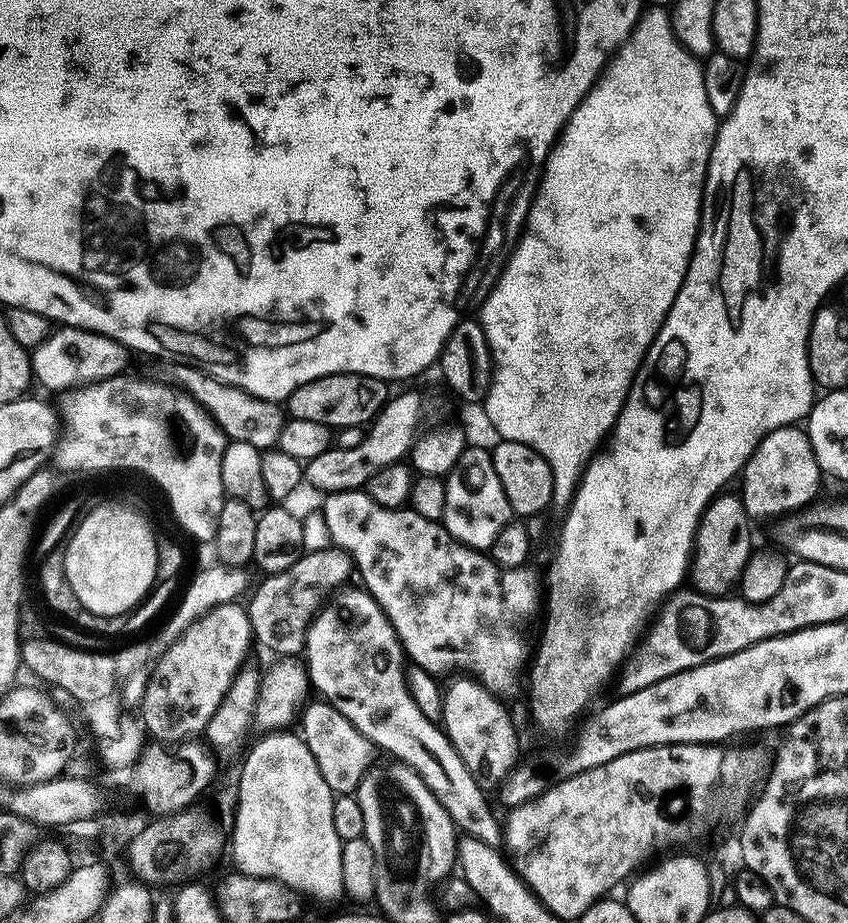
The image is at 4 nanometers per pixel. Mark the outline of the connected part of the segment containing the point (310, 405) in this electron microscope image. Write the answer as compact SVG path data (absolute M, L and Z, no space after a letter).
M353 372L323 376L306 386L300 386L286 401L286 412L291 419L320 423L329 430L360 428L371 425L376 415L390 399L389 385L378 378Z

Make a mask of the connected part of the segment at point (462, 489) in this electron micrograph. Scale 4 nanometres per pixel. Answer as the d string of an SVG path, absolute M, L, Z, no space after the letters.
M465 447L454 470L448 473L444 488L445 512L442 523L449 534L467 548L491 549L502 530L513 523L514 513L510 502L506 502L506 490L502 490L502 482L498 482L489 449Z

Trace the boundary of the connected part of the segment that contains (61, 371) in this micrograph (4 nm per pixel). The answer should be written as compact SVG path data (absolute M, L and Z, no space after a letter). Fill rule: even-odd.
M60 326L31 349L32 374L35 383L49 388L52 392L63 393L87 384L98 384L101 380L111 380L121 375L120 371L128 364L129 349L108 336L88 332L85 328ZM64 388L64 389L63 389Z

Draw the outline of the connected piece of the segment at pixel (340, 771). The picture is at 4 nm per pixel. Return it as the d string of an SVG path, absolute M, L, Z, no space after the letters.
M327 702L319 703L303 705L302 715L298 720L302 739L310 750L310 754L314 754L314 762L318 766L322 778L326 778L326 786L330 786L330 790L334 794L355 793L360 780L369 775L367 772L368 767L372 764L374 746L337 708Z

